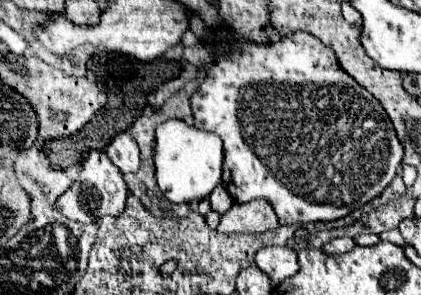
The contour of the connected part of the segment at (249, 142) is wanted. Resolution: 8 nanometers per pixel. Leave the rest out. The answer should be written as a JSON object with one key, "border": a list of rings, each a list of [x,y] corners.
{"border":[[[269,27],[267,33],[273,39],[269,47],[245,43],[241,39],[237,39],[237,43],[233,43],[231,47],[223,47],[221,39],[215,31],[207,33],[207,41],[215,49],[215,63],[209,67],[209,75],[207,75],[205,83],[191,97],[191,111],[193,111],[195,127],[217,133],[221,137],[223,149],[225,149],[223,185],[231,193],[235,203],[249,203],[253,199],[265,199],[273,205],[281,225],[297,225],[297,223],[313,223],[313,221],[327,223],[327,221],[341,219],[341,217],[349,215],[351,211],[355,211],[357,207],[363,207],[365,203],[369,203],[393,181],[393,177],[397,175],[397,169],[401,165],[403,147],[395,135],[395,129],[393,129],[391,119],[387,117],[385,109],[381,109],[379,101],[339,67],[335,53],[327,45],[323,45],[317,37],[307,35],[307,33],[295,33],[293,37],[281,37],[273,27]]]}

